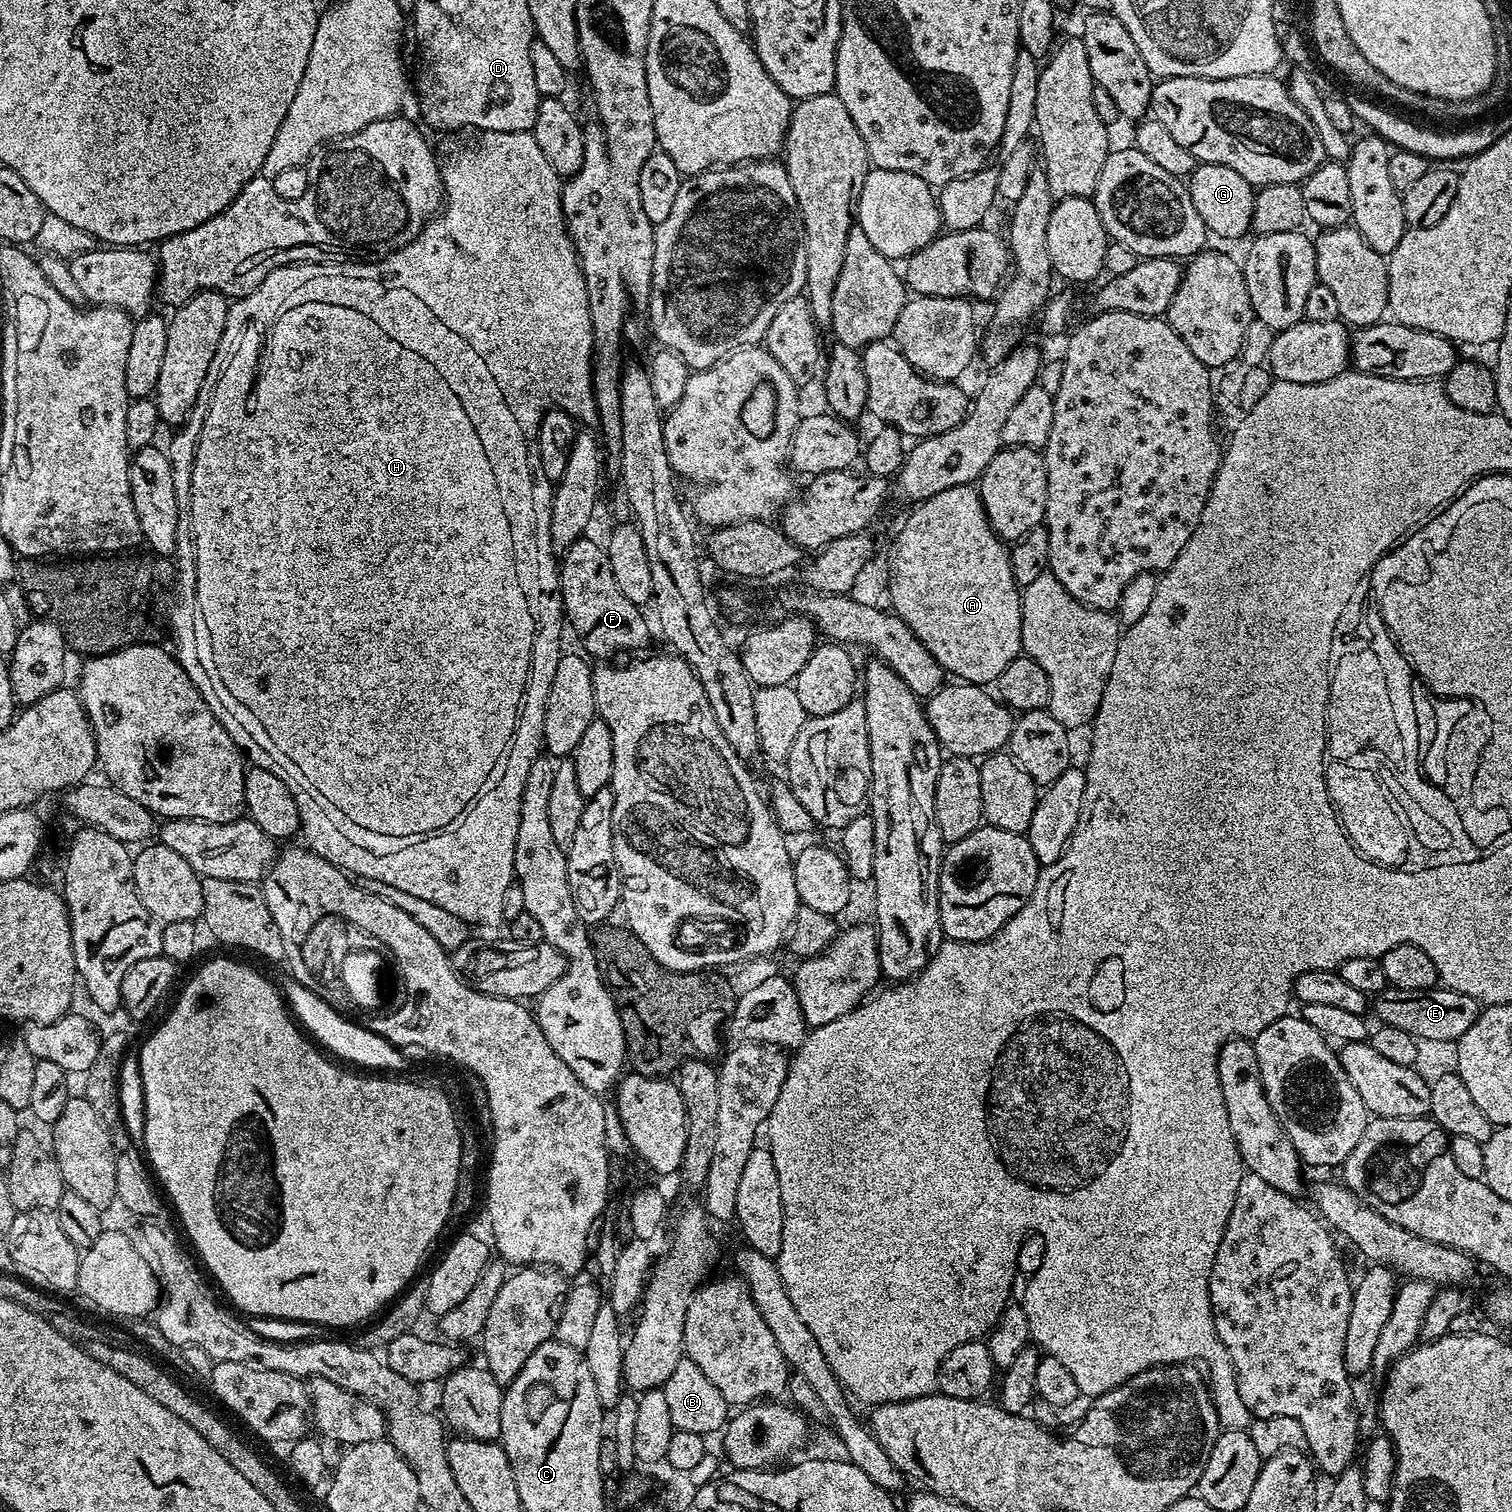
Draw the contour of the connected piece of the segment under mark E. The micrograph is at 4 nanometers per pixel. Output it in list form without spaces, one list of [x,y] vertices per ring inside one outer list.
[[[1391,986],[1380,991],[1371,1001],[1370,1008],[1376,1011],[1380,1024],[1398,1026],[1398,1030],[1406,1030],[1406,1034],[1416,1037],[1417,1041],[1437,1040],[1444,1044],[1455,1042],[1474,1026],[1480,1016],[1482,1005],[1479,1000],[1466,994],[1458,994],[1454,990],[1437,986],[1426,990],[1402,990]]]

